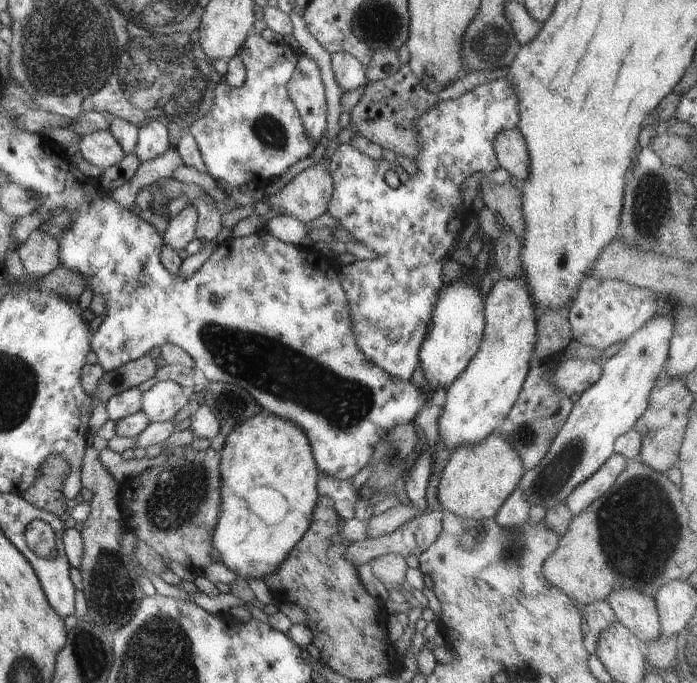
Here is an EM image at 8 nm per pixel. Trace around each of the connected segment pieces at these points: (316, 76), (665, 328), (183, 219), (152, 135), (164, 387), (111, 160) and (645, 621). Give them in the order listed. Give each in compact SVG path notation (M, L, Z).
M299 53L298 64L286 90L300 113L308 138L316 145L326 131L326 96L320 68L308 54Z
M668 305L664 311L648 318L644 326L622 342L617 354L603 363L601 376L574 402L570 416L552 441L548 454L532 470L524 471L517 488L522 490L529 507L540 504L548 509L565 502L572 490L615 452L616 438L633 429L646 412L651 390L666 367L674 325L674 309Z
M188 205L169 220L169 225L162 236L164 243L176 251L182 250L196 238L196 226L198 226L198 212L193 205Z
M149 120L139 128L139 136L134 148L140 162L146 162L158 158L164 154L170 147L170 138L168 138L168 128L166 121Z
M159 381L142 396L142 408L150 422L164 422L174 416L190 402L183 386L174 381Z
M96 130L82 135L78 148L88 162L102 170L110 168L126 156L126 152L109 130Z
M636 588L614 589L607 596L617 622L631 630L641 644L656 640L661 634L655 598Z

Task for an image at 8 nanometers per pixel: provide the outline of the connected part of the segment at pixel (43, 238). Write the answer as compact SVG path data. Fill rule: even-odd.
M40 228L34 230L17 249L25 273L35 279L46 276L60 266L60 244Z

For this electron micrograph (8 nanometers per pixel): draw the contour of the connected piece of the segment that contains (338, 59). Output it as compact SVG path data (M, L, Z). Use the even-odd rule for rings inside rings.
M334 52L331 54L331 63L335 80L344 93L368 83L365 66L352 54Z

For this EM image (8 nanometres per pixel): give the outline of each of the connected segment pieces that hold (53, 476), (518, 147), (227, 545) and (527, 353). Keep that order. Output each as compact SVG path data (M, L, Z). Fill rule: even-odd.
M52 456L44 460L40 476L34 480L34 484L28 490L21 494L21 497L36 508L66 517L70 506L64 496L63 487L69 470L68 462L60 456Z
M513 128L502 130L496 140L494 148L497 154L499 166L517 179L526 180L528 178L528 152L524 144L524 136L520 129Z
M262 410L232 428L232 432L225 438L222 464L219 464L219 467L222 472L220 518L214 530L212 546L218 550L222 564L241 578L262 579L266 574L272 574L280 563L284 562L310 528L320 495L317 489L320 472L312 454L310 440L304 430L294 422ZM252 476L254 484L270 484L290 496L252 496Z
M524 276L498 278L485 299L484 312L486 322L480 348L446 388L442 416L438 418L440 444L450 451L482 442L496 431L512 410L534 359L539 313L532 304Z

